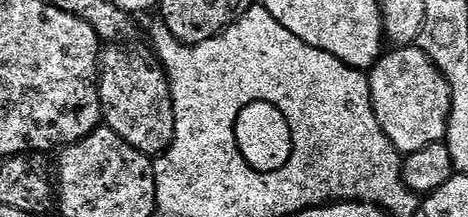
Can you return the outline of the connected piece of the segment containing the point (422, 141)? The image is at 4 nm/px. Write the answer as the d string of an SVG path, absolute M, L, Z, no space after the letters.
M418 47L390 49L368 73L370 95L378 127L386 131L386 139L394 143L400 154L407 155L447 138L452 110L450 87L442 71L438 71L436 64Z

